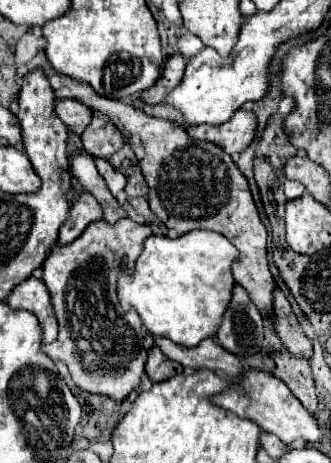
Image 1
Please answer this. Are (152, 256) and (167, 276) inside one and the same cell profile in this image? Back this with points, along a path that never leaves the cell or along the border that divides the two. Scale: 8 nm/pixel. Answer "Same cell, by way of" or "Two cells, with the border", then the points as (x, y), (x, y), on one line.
Same cell, by way of (159, 267)

